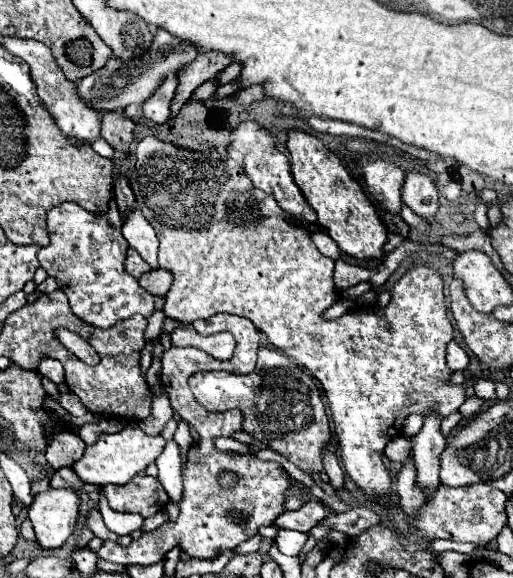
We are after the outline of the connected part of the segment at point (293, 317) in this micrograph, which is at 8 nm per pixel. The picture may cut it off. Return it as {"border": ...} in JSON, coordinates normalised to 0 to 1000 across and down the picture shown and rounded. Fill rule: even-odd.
{"border":[[[285,235],[261,260],[253,325],[261,329],[269,360],[312,415],[312,464],[339,478],[324,509],[320,543],[363,561],[386,550],[409,550],[421,540],[487,550],[495,564],[522,581],[526,595],[554,616],[596,633],[624,657],[639,685],[663,768],[663,796],[678,824],[717,858],[760,851],[760,820],[745,803],[745,782],[768,754],[784,751],[784,730],[799,716],[830,716],[842,706],[865,723],[889,713],[908,692],[904,664],[889,668],[873,661],[881,644],[869,633],[869,599],[885,585],[885,567],[865,526],[862,481],[830,460],[799,464],[764,498],[764,519],[749,536],[749,550],[741,550],[725,529],[698,529],[659,554],[639,557],[628,550],[628,540],[647,526],[643,512],[651,512],[651,519],[659,512],[647,488],[651,450],[624,439],[604,415],[604,401],[569,388],[569,374],[554,370],[530,339],[491,325],[491,315],[460,277],[448,273],[444,260],[409,256],[405,266],[366,263]],[[635,498],[643,498],[639,519],[632,516]]]}

